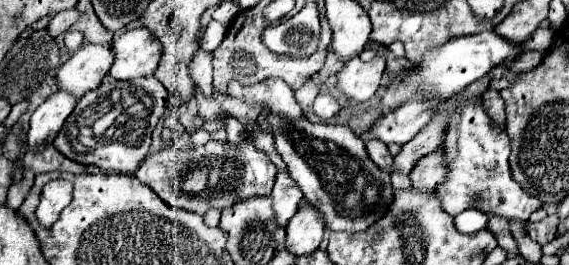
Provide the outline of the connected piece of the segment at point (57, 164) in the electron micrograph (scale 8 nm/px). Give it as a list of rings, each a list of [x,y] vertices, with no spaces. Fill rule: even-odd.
[[[49,145],[39,155],[29,149],[23,159],[25,159],[25,167],[31,169],[35,175],[49,173],[49,171],[69,171],[69,173],[89,173],[91,171],[91,167],[79,165],[79,163],[69,161],[67,157],[63,157],[53,145]]]

